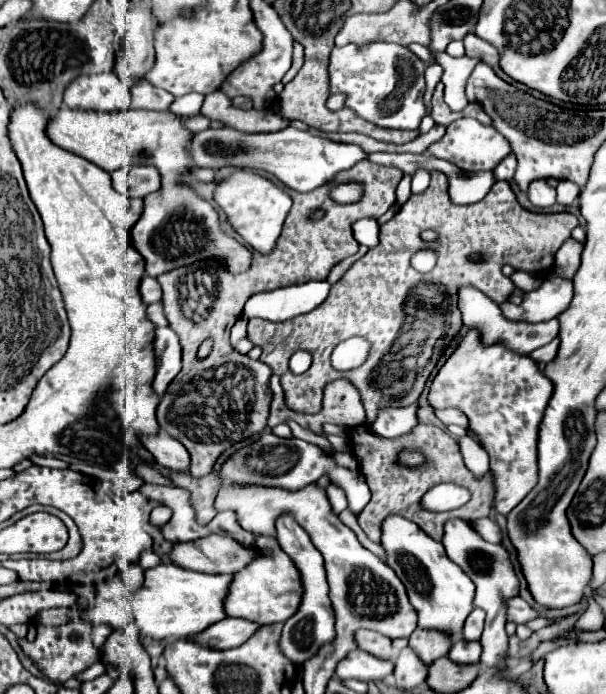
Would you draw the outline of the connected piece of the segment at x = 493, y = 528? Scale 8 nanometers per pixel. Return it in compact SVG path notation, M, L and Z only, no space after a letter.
M480 518L478 522L474 522L472 524L472 528L482 536L482 540L486 540L486 542L494 542L494 544L498 544L500 542L500 528L496 526L496 522L494 520L490 520L490 518Z

